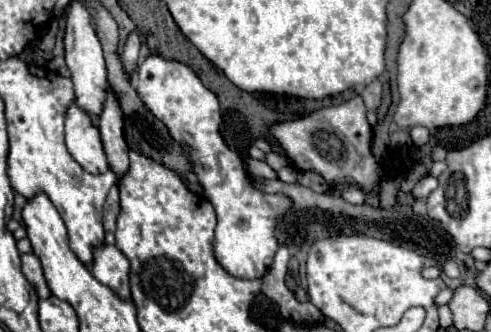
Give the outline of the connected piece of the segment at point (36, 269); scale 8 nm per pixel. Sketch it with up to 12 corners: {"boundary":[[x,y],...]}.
{"boundary":[[22,254],[22,274],[40,298],[50,296],[40,260]]}

